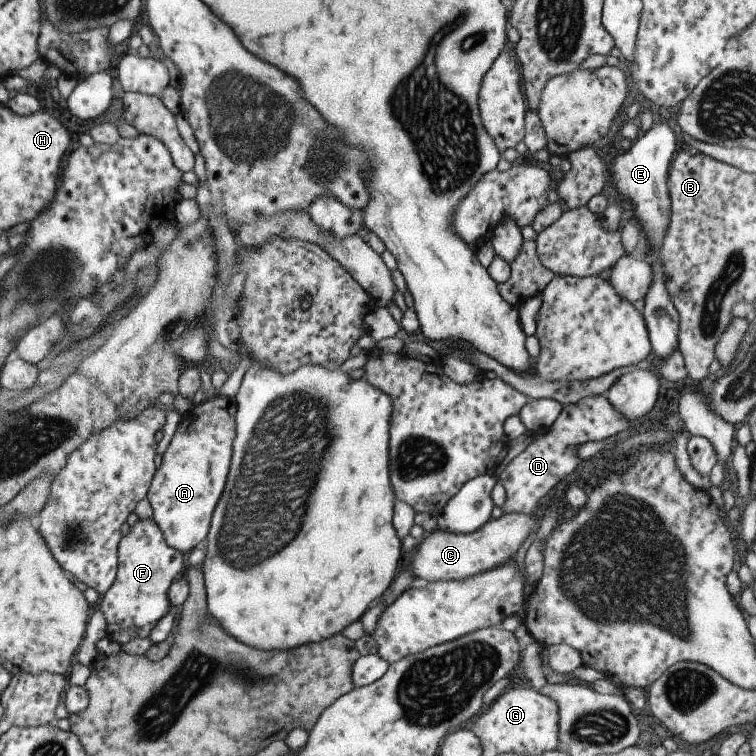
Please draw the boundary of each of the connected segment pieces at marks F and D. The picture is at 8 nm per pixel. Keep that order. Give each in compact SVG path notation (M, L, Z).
M152 518L136 520L128 533L121 536L121 540L117 542L116 575L99 604L99 612L105 618L108 640L121 645L133 638L147 638L151 628L169 612L171 604L167 600L167 588L175 580L175 576L181 572L183 566L185 566L183 555L181 552L169 548L169 545L163 540L162 532Z
M601 394L580 398L575 403L563 404L553 424L541 431L533 431L531 442L499 474L498 480L505 492L505 500L499 508L504 513L535 515L541 509L539 500L544 500L547 492L579 464L575 450L577 446L617 435L630 424L632 423L629 420L621 418L621 414L611 408L611 404Z

